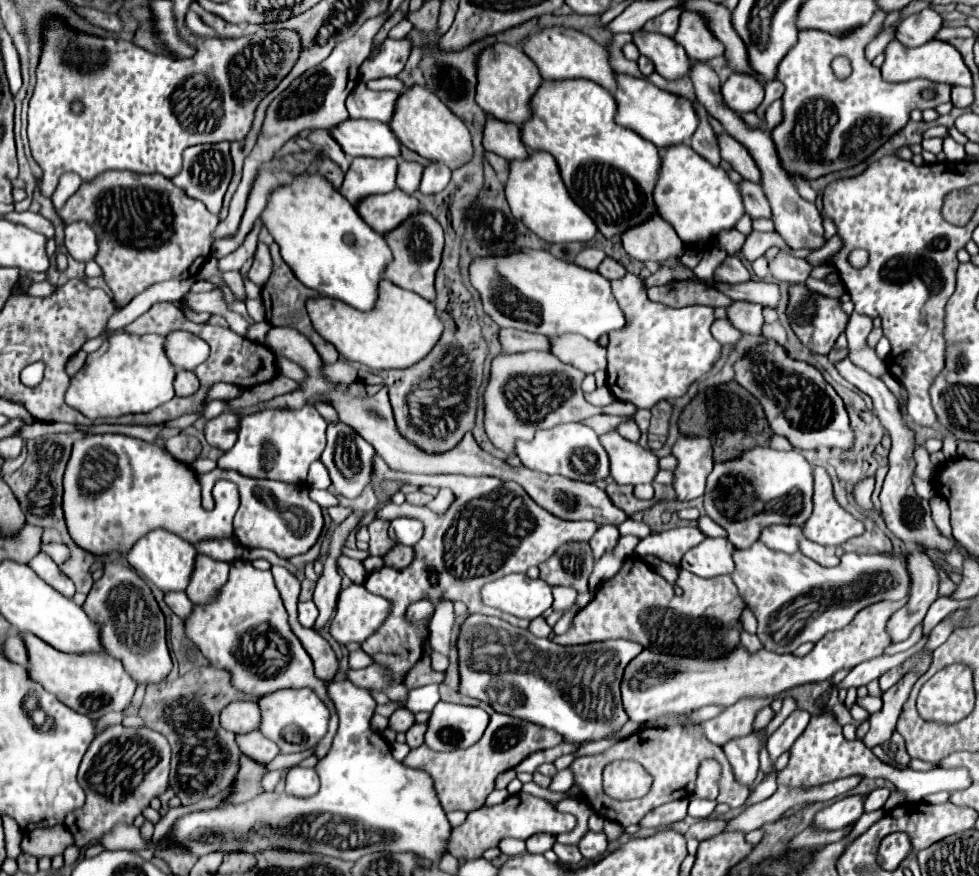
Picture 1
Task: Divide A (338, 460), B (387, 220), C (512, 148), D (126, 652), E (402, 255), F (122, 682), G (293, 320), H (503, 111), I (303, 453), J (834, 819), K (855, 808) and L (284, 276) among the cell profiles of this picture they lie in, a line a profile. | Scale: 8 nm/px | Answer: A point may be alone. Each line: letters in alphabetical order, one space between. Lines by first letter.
A
B
C
D
E
F
G L
H
I
J K

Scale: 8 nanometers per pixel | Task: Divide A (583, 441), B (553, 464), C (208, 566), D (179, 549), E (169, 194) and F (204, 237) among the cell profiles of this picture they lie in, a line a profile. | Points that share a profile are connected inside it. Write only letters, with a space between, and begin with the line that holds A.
A B
C
D
E F

